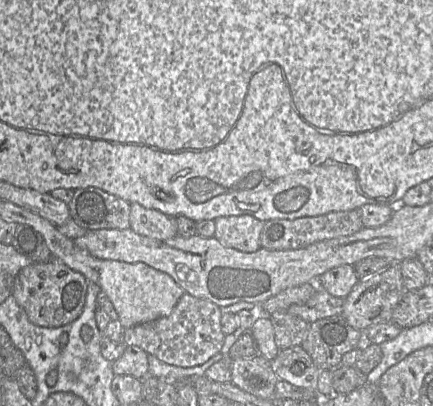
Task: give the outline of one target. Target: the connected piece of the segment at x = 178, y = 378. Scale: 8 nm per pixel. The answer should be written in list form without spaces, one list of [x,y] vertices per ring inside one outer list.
[[[217,353],[202,365],[184,368],[167,364],[154,355],[148,354],[148,375],[177,387],[181,382],[187,382],[186,380],[192,376],[203,376],[209,367],[222,358],[223,356]]]

